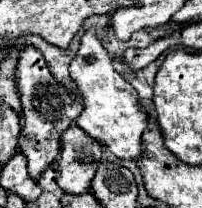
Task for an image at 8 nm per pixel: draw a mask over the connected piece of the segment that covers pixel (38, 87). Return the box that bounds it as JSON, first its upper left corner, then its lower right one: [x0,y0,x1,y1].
[16,45,82,179]

